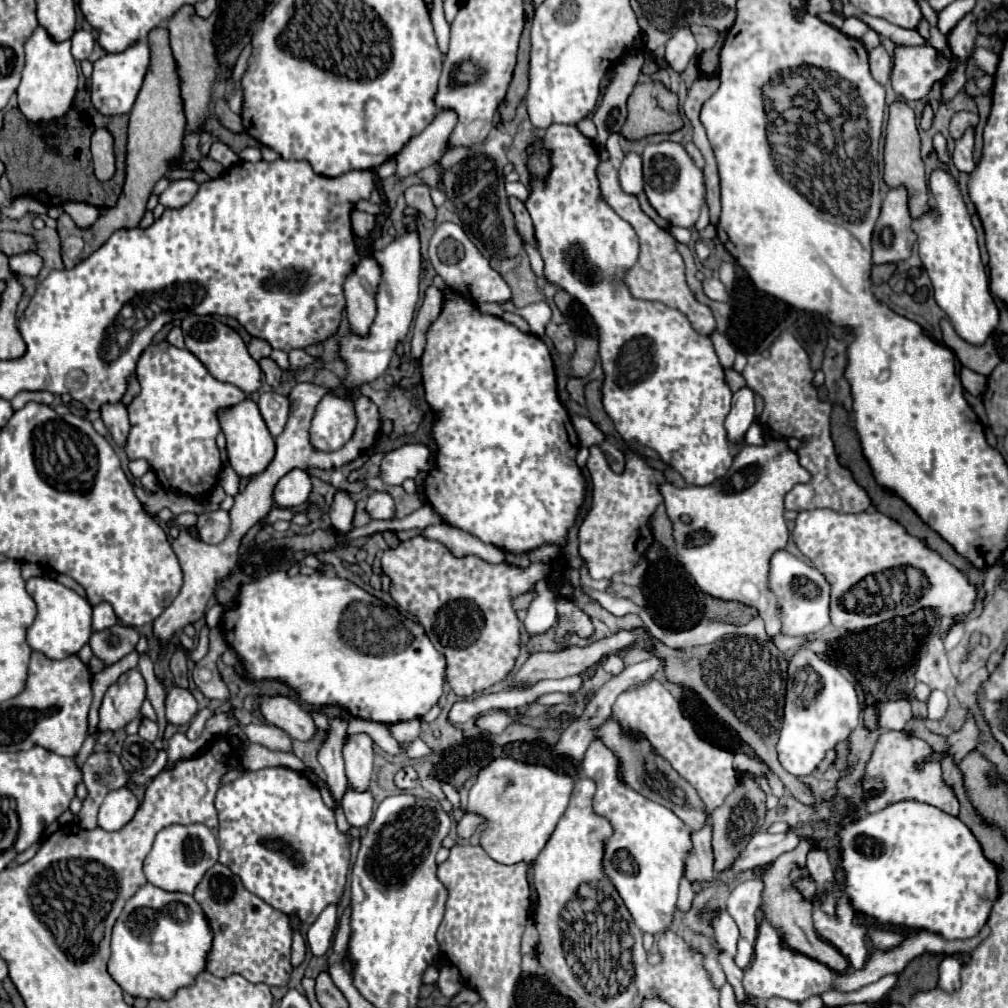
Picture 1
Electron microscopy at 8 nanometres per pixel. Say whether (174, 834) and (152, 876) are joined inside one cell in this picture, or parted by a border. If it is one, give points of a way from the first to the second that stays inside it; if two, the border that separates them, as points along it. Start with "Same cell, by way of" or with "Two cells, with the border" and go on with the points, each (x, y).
Same cell, by way of (171, 847), (152, 875)

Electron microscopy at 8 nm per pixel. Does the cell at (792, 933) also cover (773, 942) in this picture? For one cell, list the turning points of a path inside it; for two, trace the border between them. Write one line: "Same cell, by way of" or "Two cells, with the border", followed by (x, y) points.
Two cells, with the border (763, 918), (767, 918), (774, 926), (778, 926), (782, 932), (784, 942), (791, 946), (791, 949), (807, 955), (812, 960), (819, 961), (819, 963)

